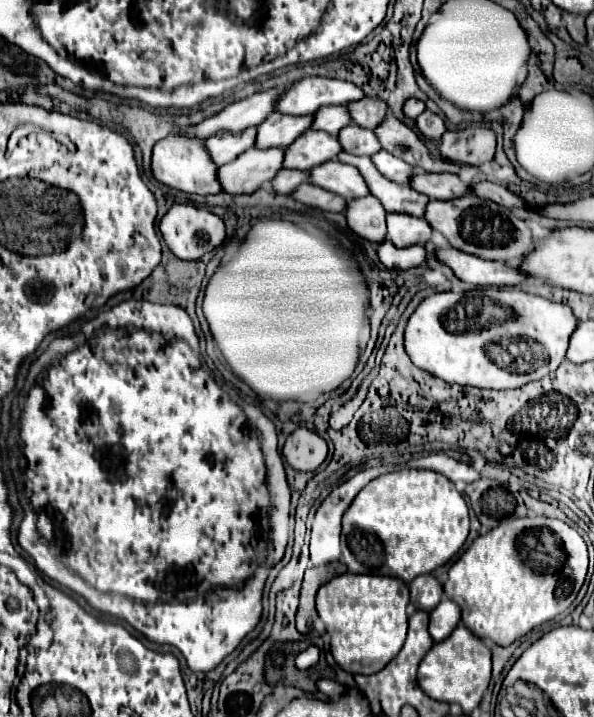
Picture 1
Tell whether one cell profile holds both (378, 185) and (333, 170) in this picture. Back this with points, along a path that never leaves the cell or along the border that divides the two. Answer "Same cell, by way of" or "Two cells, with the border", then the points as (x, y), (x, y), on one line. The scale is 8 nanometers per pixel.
Two cells, with the border (337, 160), (356, 167), (365, 178), (369, 191), (372, 194)

